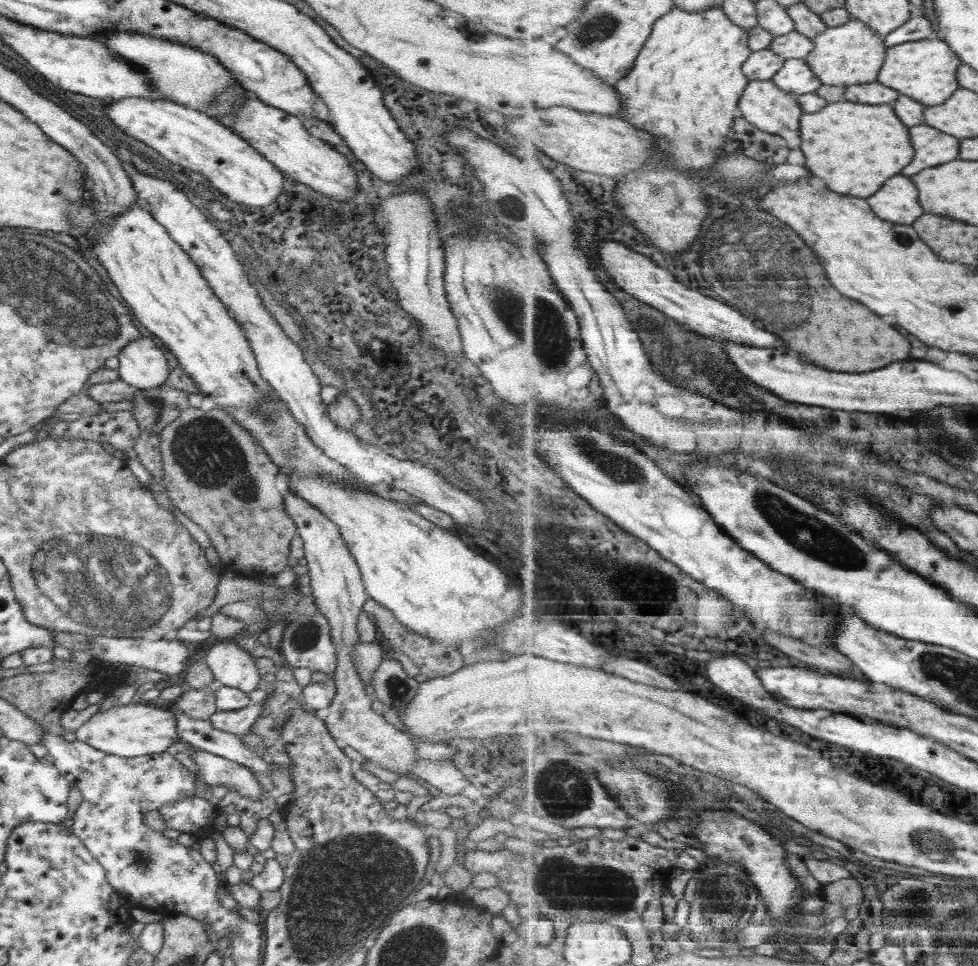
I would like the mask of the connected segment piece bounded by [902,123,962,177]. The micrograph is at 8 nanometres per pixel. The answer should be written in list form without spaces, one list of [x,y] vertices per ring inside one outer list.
[[[928,123],[912,127],[911,131],[914,132],[914,146],[918,148],[918,160],[914,160],[902,174],[913,177],[928,171],[930,166],[934,168],[961,158],[962,140],[957,136]]]

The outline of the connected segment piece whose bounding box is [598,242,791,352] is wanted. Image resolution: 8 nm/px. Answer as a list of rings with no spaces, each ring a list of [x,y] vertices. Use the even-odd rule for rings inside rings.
[[[608,242],[601,247],[601,254],[598,255],[604,269],[610,273],[614,282],[626,293],[636,296],[642,302],[648,302],[660,310],[664,310],[668,316],[674,320],[690,324],[690,326],[699,333],[710,336],[719,336],[723,340],[734,340],[738,344],[746,346],[758,346],[760,348],[784,348],[785,351],[791,352],[785,340],[778,336],[778,333],[769,331],[766,328],[758,328],[754,320],[742,314],[741,310],[732,308],[726,302],[714,300],[710,296],[704,296],[698,290],[692,290],[684,286],[682,282],[676,280],[676,276],[668,268],[660,268],[654,260],[648,256],[642,256],[634,252],[632,248],[618,244],[618,242]]]

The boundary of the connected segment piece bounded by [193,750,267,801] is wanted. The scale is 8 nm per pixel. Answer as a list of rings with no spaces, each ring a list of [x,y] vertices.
[[[202,750],[195,753],[193,760],[199,767],[200,778],[211,787],[222,786],[228,792],[233,790],[239,797],[247,797],[250,801],[262,801],[267,793],[256,776],[244,766]]]

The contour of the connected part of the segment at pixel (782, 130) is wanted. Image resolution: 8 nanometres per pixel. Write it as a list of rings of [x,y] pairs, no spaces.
[[[774,80],[752,81],[742,96],[739,108],[743,112],[743,117],[752,124],[782,136],[788,142],[790,149],[801,147],[800,128],[802,128],[802,116],[806,113],[805,108],[802,107],[797,95],[784,91]]]

